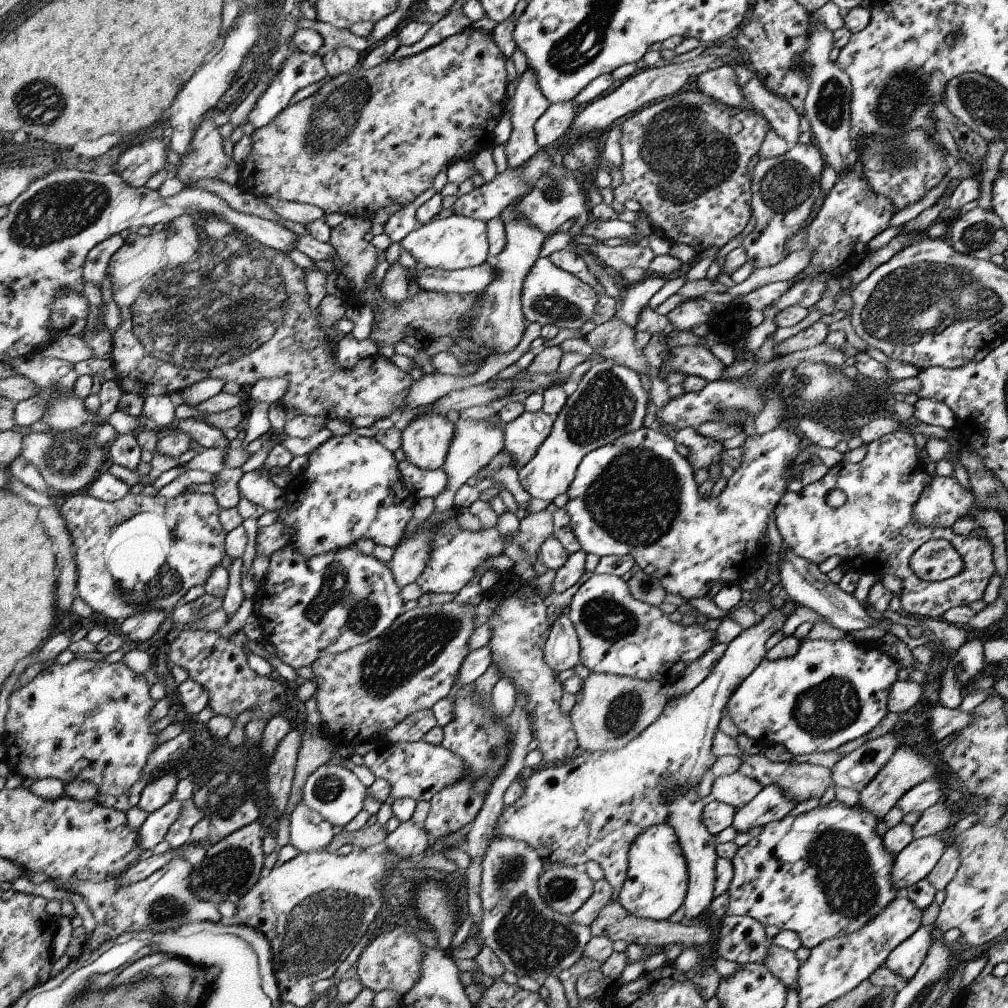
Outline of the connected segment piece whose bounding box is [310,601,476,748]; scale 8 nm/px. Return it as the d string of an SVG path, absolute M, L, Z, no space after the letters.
M454 601L444 604L430 604L423 608L415 607L397 616L396 620L388 626L387 630L375 639L369 640L367 643L361 644L358 647L349 648L347 651L341 652L338 655L323 655L319 659L316 659L310 668L316 677L317 691L315 698L321 716L321 732L323 736L328 738L336 748L341 746L352 746L354 748L359 742L371 741L373 733L376 734L376 732L378 732L378 734L382 734L388 729L394 728L396 723L399 723L409 714L422 709L431 709L438 700L442 700L442 698L448 696L448 694L452 694L454 686L456 686L455 680L460 670L459 666L469 653L467 642L474 630L473 616L475 610L476 607L470 608L468 605Z

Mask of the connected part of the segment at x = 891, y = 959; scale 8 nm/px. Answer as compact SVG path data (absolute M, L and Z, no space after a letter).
M934 925L920 927L902 944L892 949L884 965L905 981L914 978L920 965L925 961L924 957L928 952L930 943L934 940L934 932Z

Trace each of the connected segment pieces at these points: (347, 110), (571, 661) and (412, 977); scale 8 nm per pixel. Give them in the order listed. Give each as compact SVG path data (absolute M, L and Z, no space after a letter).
M471 27L414 56L402 57L398 60L389 58L370 69L359 65L358 69L354 68L331 79L326 78L319 82L318 91L312 96L288 105L267 125L255 127L251 134L251 152L243 165L239 167L238 186L258 198L272 196L278 200L286 200L286 202L306 202L319 206L325 214L341 212L350 218L362 217L368 220L374 218L377 210L386 208L390 204L410 204L422 192L433 186L434 178L442 170L442 166L452 168L453 162L458 159L469 158L471 160L477 152L480 152L480 149L494 148L495 128L508 99L506 87L509 83L504 67L506 59L494 42L492 32L481 32Z
M562 613L551 626L543 653L548 666L556 672L579 664L579 638L568 615Z
M397 926L391 932L384 932L361 952L354 967L364 987L376 993L388 988L404 996L414 986L420 974L425 946L420 944L416 936L406 934L406 930L410 929L410 926Z

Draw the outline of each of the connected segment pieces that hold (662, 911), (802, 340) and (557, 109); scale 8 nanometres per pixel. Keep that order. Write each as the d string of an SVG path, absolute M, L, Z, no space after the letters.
M666 822L646 827L632 841L627 852L628 870L619 903L634 916L664 920L683 904L689 881L689 870L676 831Z
M817 320L814 324L808 326L808 328L798 332L798 334L775 344L773 347L774 357L820 346L825 342L825 338L833 328Z
M572 101L554 103L535 122L535 139L544 149L562 139L573 124L575 109Z

